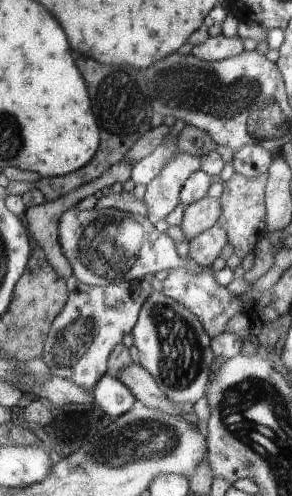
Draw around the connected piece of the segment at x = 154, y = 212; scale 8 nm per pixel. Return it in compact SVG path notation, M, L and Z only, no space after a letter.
M179 152L163 170L153 178L144 194L143 202L147 204L147 217L155 221L166 216L180 203L180 190L183 183L201 168L201 157Z

